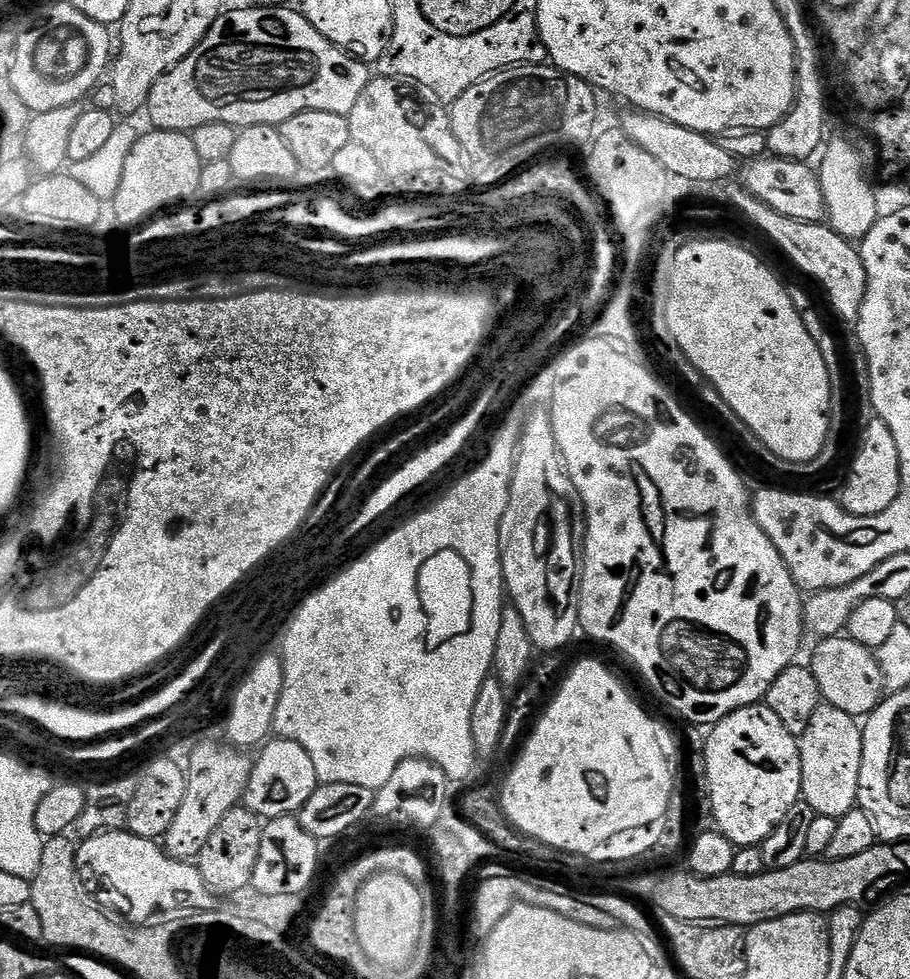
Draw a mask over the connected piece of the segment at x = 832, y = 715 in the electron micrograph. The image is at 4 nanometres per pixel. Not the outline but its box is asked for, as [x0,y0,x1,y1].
[799,703,862,817]

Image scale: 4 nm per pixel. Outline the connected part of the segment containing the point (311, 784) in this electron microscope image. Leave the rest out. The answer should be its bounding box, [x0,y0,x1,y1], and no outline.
[243,738,318,820]

